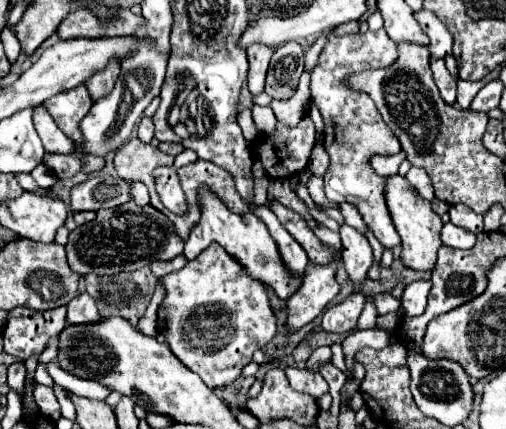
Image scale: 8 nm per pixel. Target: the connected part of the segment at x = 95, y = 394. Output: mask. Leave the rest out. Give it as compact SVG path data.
M55 362L49 364L49 374L55 380L57 386L63 386L67 390L73 390L77 396L85 396L91 400L107 400L111 390L107 390L105 386L97 384L97 382L89 382L89 380L81 380L77 376L71 376L67 372L63 372Z

